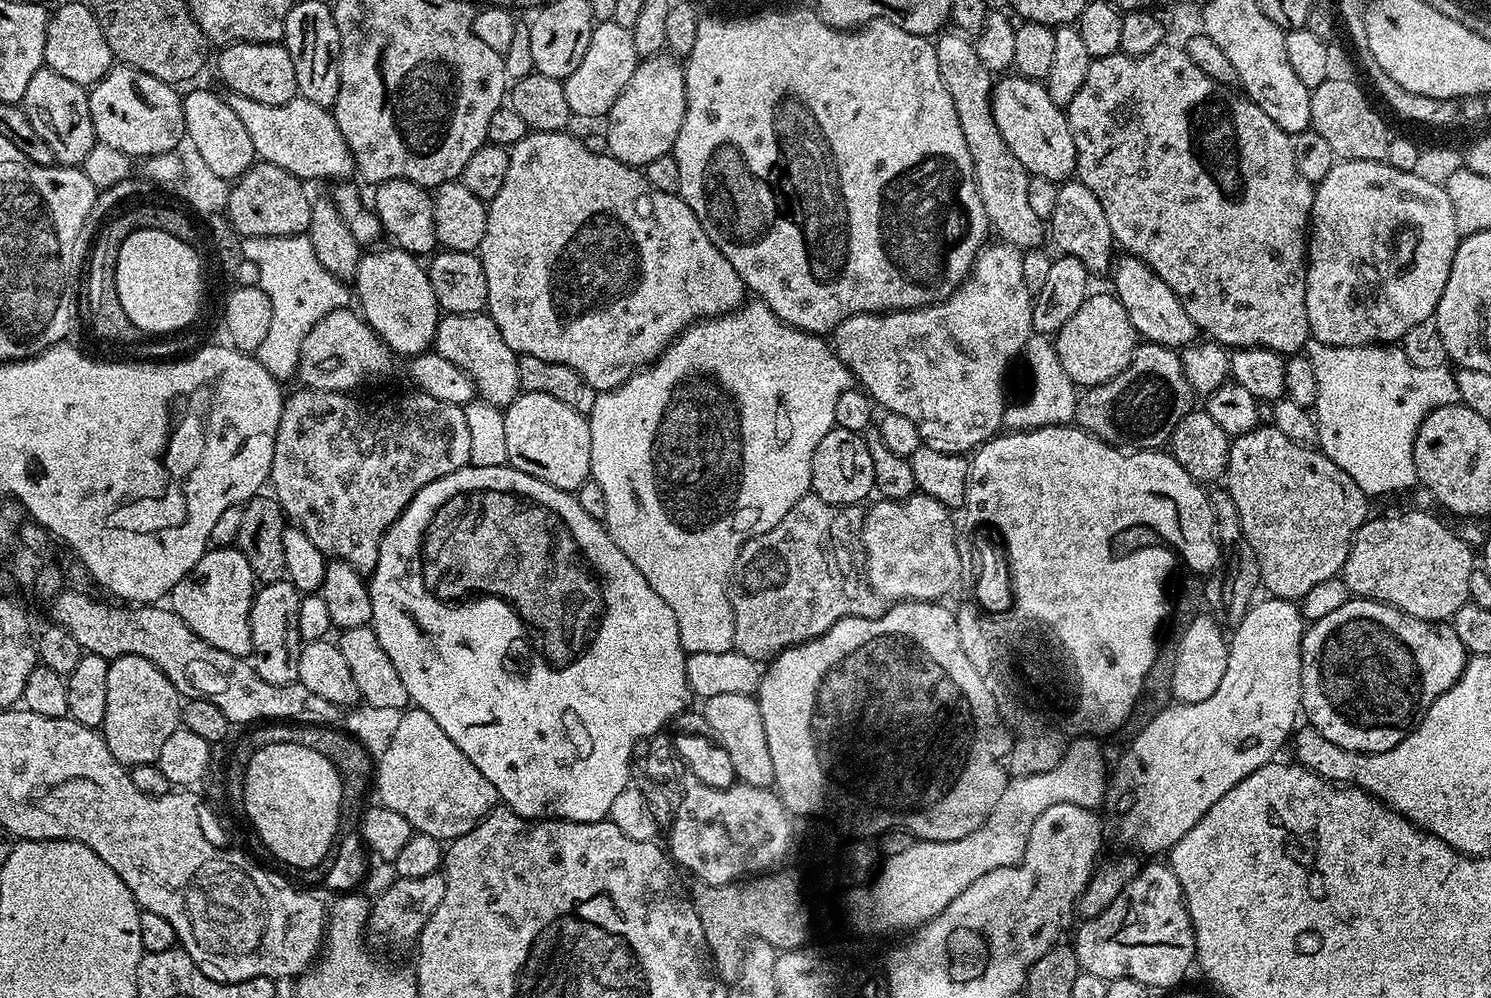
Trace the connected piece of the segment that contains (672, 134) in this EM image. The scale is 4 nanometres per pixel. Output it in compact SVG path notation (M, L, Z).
M671 54L643 57L637 63L634 74L630 74L630 82L626 82L626 90L618 94L614 106L606 117L607 155L613 156L618 162L629 164L631 168L643 169L645 164L654 162L654 158L662 158L671 153L674 142L678 138L678 130L682 130L682 118L686 118L684 64Z

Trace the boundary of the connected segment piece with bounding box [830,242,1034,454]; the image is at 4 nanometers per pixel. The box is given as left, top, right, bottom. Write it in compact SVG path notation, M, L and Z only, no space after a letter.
M1003 242L992 243L985 243L984 247L976 255L976 260L972 264L968 279L956 289L954 294L950 294L945 300L940 300L936 304L927 304L925 308L902 308L894 312L859 312L856 316L847 316L830 336L830 343L836 357L852 373L855 383L863 391L867 392L869 397L879 407L881 404L881 409L884 412L906 414L906 418L910 418L910 422L914 422L914 426L918 426L918 434L921 441L933 442L935 445L943 447L946 452L955 452L957 454L971 453L1001 431L1006 407L1006 399L1004 400L1004 375L1007 374L1008 367L1012 364L1012 359L1016 355L1019 357L1023 353L1028 344L1028 339L1034 334L1032 329L1034 296L1033 293L1029 292L1025 280L1022 279L1021 249L1013 248L1012 245Z

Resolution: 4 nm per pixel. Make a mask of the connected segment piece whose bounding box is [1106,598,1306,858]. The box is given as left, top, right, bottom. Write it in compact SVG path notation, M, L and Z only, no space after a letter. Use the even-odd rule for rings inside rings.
M1257 599L1235 625L1236 633L1230 636L1230 659L1218 690L1202 702L1171 704L1160 711L1146 730L1131 737L1132 745L1121 754L1116 773L1111 773L1106 796L1110 804L1112 800L1113 814L1120 816L1120 836L1148 858L1155 857L1155 852L1171 852L1178 838L1194 827L1226 790L1234 790L1242 778L1269 763L1287 740L1289 743L1297 727L1296 715L1302 712L1300 644L1304 641L1306 620L1300 617L1293 601L1267 599Z

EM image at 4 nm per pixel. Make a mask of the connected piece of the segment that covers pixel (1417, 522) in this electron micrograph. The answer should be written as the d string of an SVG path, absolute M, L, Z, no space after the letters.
M1404 512L1385 520L1369 518L1356 531L1356 539L1342 569L1342 581L1351 595L1366 600L1380 600L1419 620L1451 621L1452 615L1469 603L1470 574L1474 567L1472 552L1460 536L1455 536L1442 521L1428 512Z

